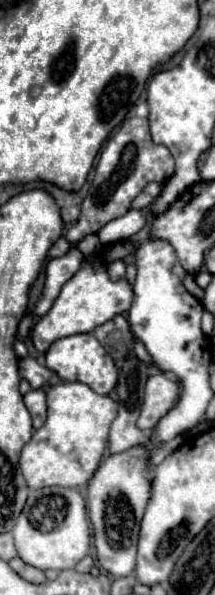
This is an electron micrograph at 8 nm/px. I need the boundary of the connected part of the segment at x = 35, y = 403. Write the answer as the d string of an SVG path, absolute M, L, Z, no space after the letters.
M45 388L29 390L23 398L25 398L25 406L33 418L33 428L39 428L45 422Z

